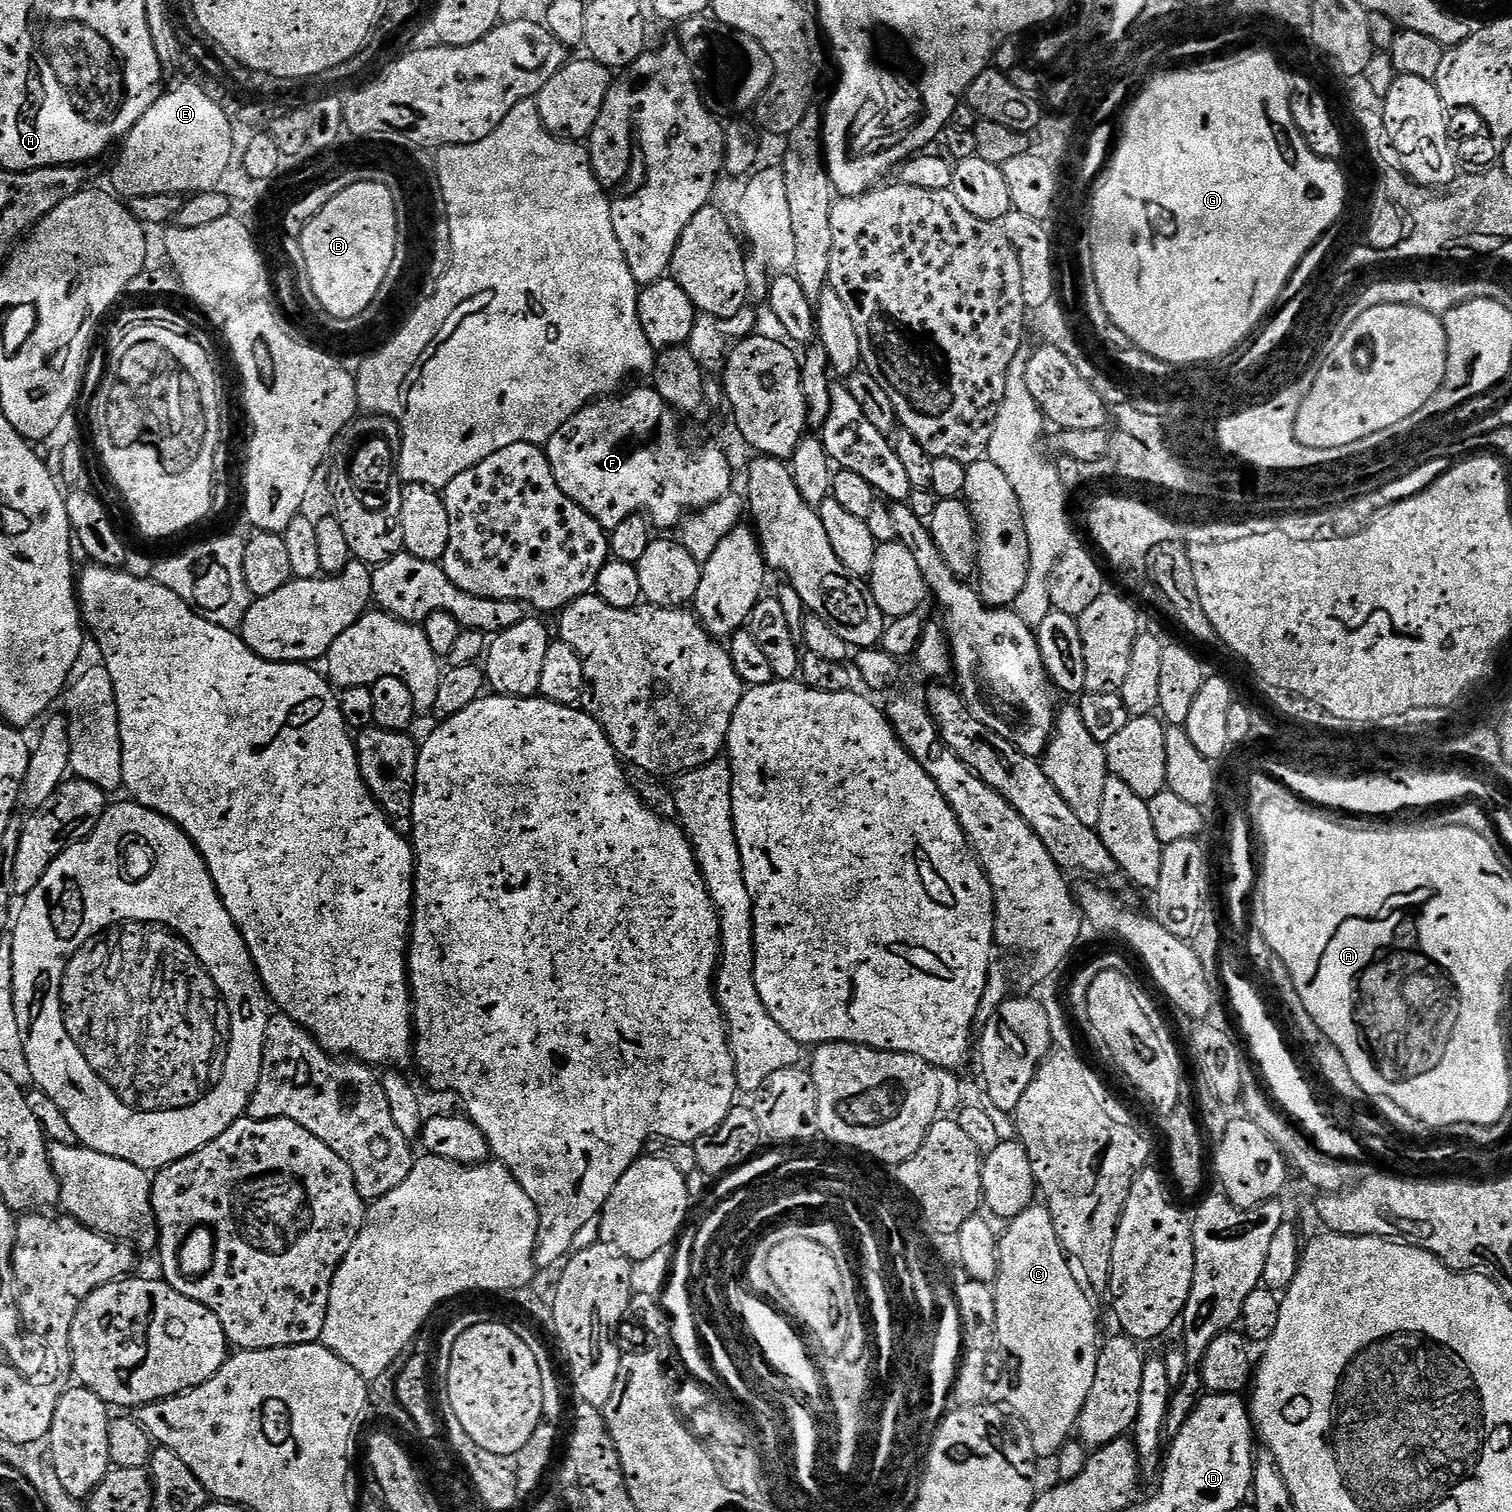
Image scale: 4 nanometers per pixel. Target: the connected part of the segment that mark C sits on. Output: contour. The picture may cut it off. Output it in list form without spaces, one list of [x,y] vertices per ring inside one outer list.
[[[1028,1207],[1007,1221],[1005,1228],[1008,1229],[999,1237],[1000,1261],[994,1281],[994,1331],[1001,1350],[1009,1352],[1016,1363],[1016,1369],[1004,1388],[1004,1400],[1020,1415],[1021,1422],[1025,1424],[1021,1425],[1032,1439],[1032,1449],[1037,1457],[1052,1458],[1073,1435],[1082,1406],[1086,1406],[1086,1394],[1090,1394],[1090,1386],[1094,1386],[1094,1370],[1098,1370],[1102,1335],[1100,1336],[1100,1324],[1096,1321],[1096,1308],[1092,1305],[1091,1298],[1084,1293],[1085,1285],[1078,1279],[1064,1246],[1060,1243],[1052,1215],[1047,1207],[1039,1207]]]

